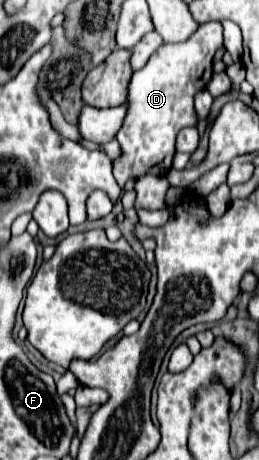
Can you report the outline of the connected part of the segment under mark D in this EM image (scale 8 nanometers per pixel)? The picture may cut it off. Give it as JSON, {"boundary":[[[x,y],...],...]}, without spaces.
{"boundary":[[[219,21],[205,23],[197,29],[193,37],[189,37],[185,43],[175,45],[161,45],[151,61],[133,73],[131,77],[131,97],[129,97],[129,113],[123,129],[117,133],[117,141],[121,143],[123,155],[113,161],[113,175],[117,183],[123,187],[129,177],[141,177],[141,175],[167,175],[173,163],[175,155],[175,137],[183,127],[195,127],[199,123],[197,111],[195,111],[195,95],[207,87],[207,83],[213,77],[213,55],[215,49],[223,45],[223,25]]]}

